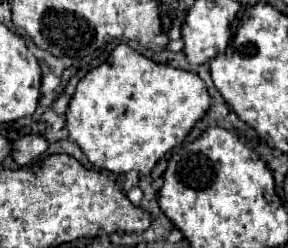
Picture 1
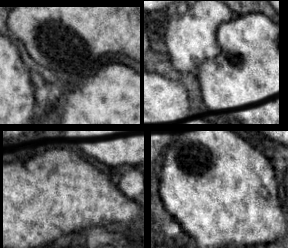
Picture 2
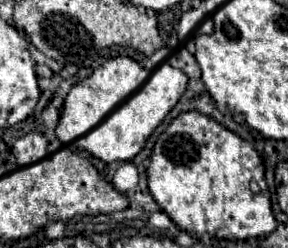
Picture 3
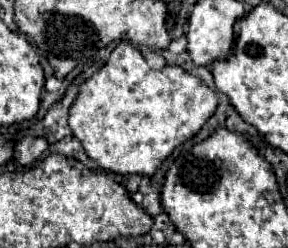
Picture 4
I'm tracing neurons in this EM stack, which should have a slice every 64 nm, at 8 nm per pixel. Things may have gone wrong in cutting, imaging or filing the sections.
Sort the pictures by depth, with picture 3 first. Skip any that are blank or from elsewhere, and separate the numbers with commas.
3, 2, 1, 4

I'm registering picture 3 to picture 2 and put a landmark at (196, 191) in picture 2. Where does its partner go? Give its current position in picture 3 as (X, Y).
(186, 185)

